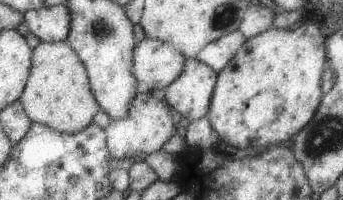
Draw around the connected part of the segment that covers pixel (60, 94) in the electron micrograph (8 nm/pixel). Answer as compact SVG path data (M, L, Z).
M68 41L44 42L33 50L31 78L20 100L33 123L76 134L91 126L102 109L92 90L87 65Z

